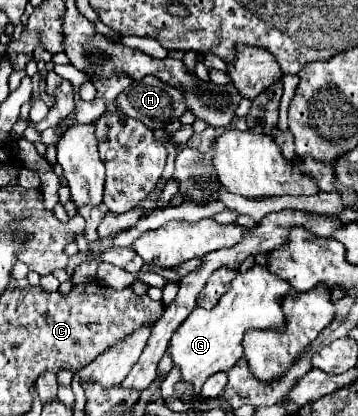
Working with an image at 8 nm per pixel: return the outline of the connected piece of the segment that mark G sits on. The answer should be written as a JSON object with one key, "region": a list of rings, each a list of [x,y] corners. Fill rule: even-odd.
{"region":[[[254,264],[246,272],[238,272],[232,280],[232,288],[220,298],[212,310],[200,306],[190,312],[182,322],[182,328],[174,332],[170,340],[170,354],[176,366],[182,370],[182,380],[194,384],[194,392],[200,392],[206,378],[216,372],[230,370],[242,358],[242,336],[246,330],[286,330],[286,318],[282,312],[284,296],[290,292],[290,284],[266,266]]]}

